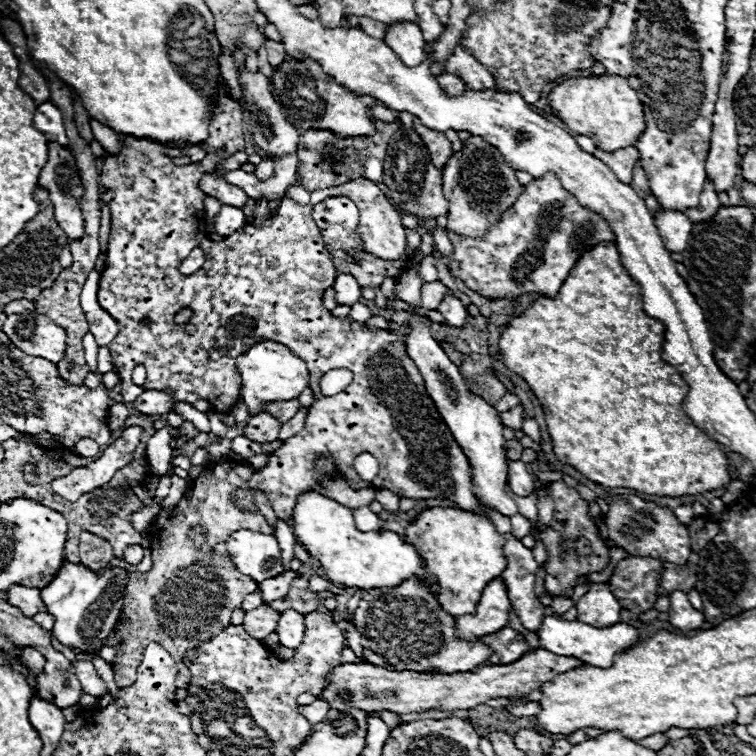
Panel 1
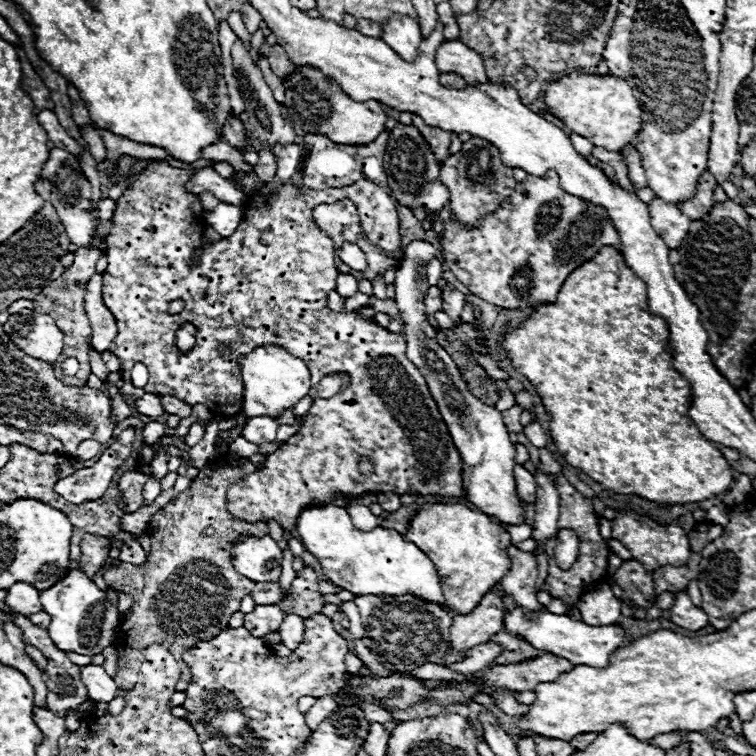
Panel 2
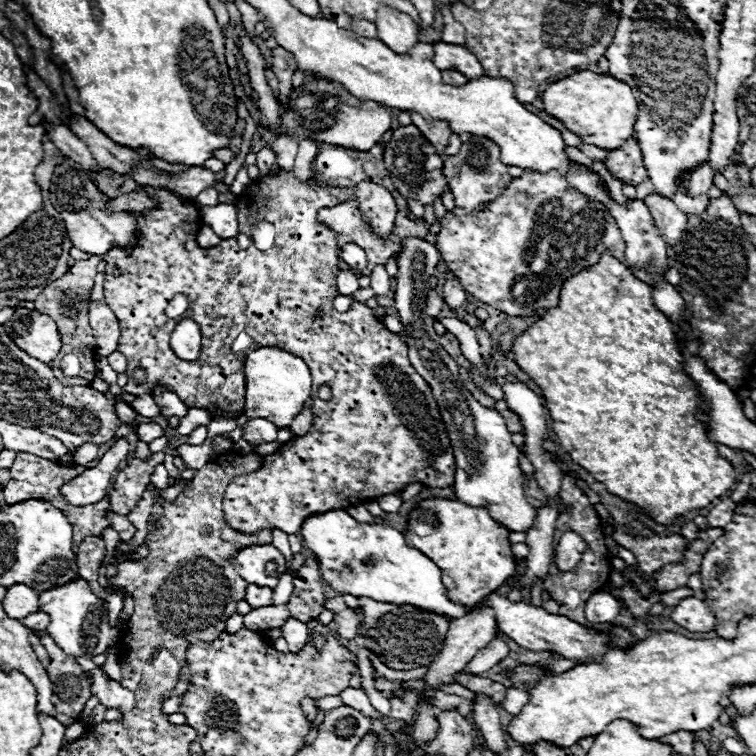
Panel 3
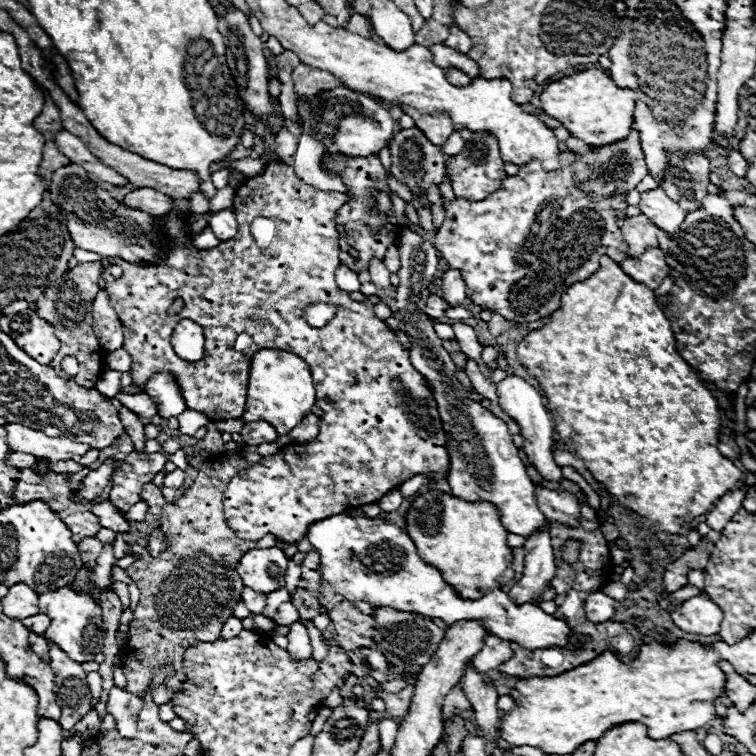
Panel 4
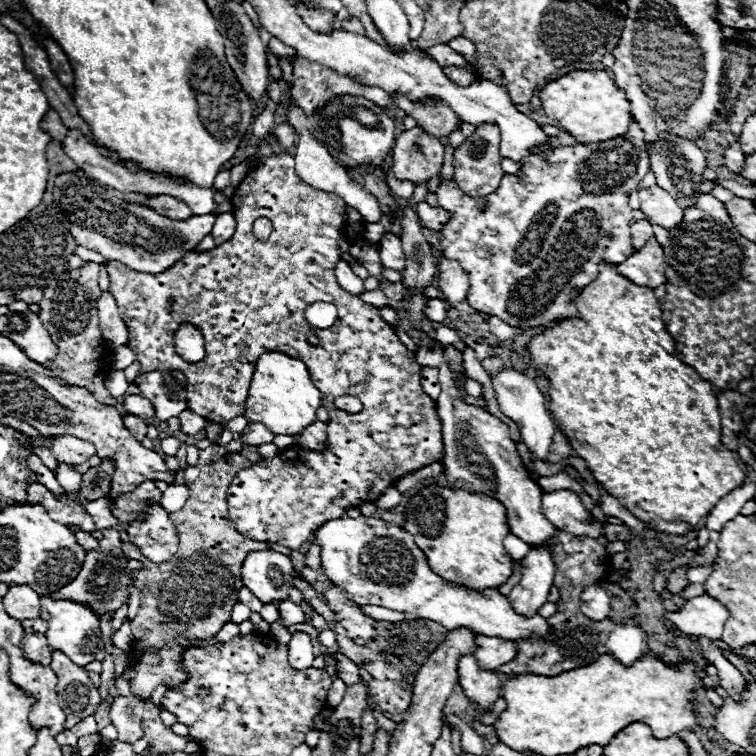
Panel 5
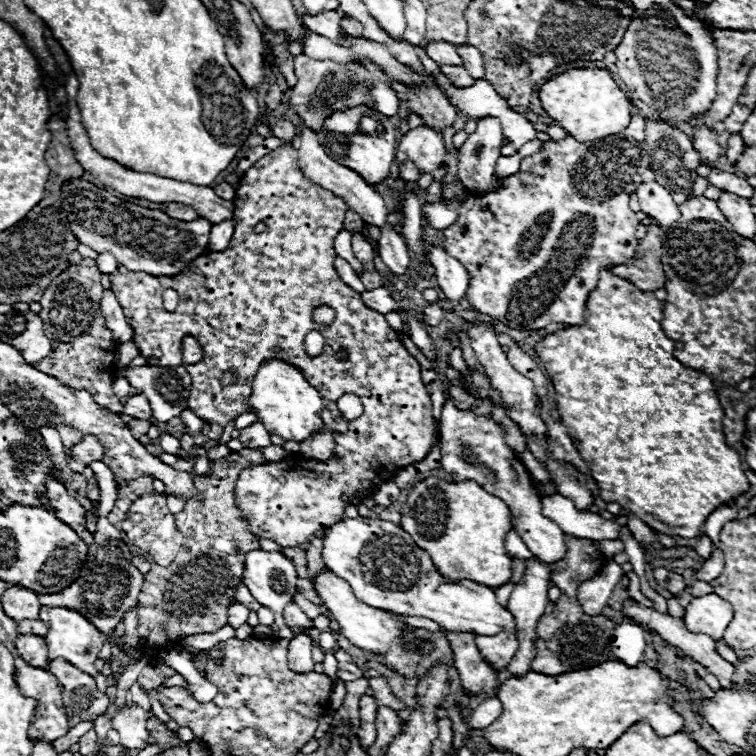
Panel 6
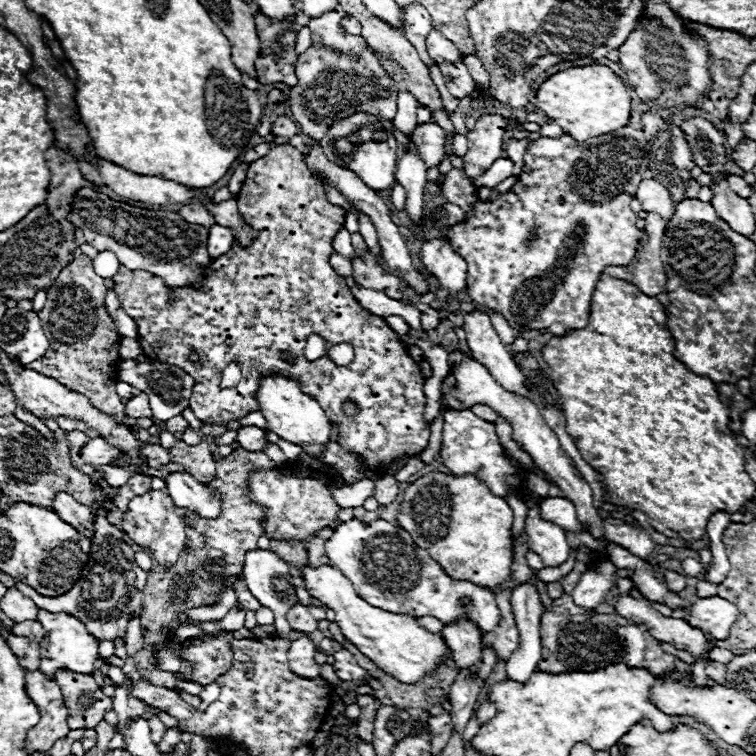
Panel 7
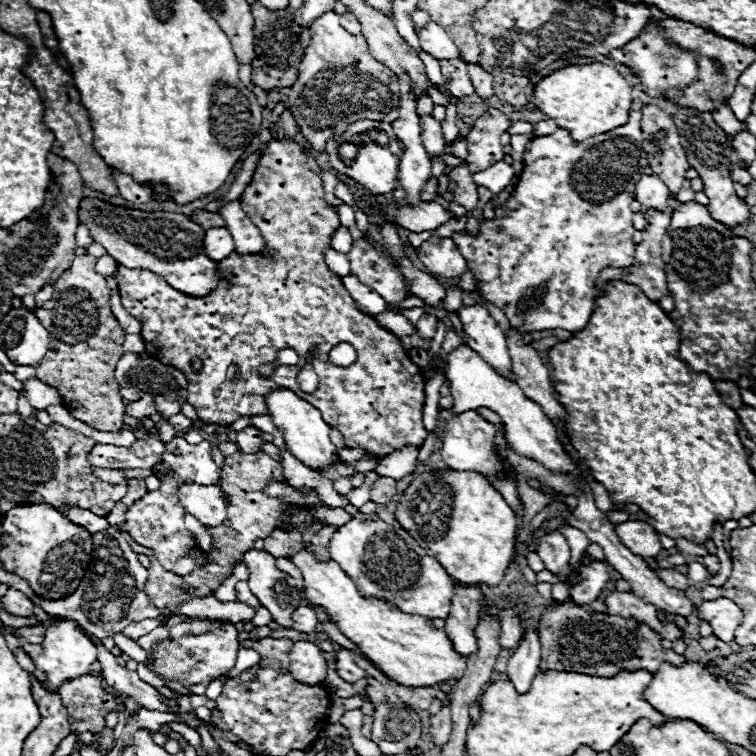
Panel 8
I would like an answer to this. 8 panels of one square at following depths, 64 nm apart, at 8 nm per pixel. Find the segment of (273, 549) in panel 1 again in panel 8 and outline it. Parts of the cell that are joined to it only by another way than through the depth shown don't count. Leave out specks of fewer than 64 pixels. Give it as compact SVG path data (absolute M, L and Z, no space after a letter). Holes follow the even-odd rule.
M248 550L248 552L244 554L244 562L246 562L248 570L250 570L248 586L250 586L252 594L256 594L256 598L260 600L260 604L270 610L270 614L272 614L272 618L274 618L274 622L276 622L278 626L282 626L282 628L292 628L292 618L290 618L290 616L292 616L292 612L296 610L296 606L302 604L302 600L300 600L294 584L290 582L292 576L288 576L288 574L282 572L282 570L278 570L278 568L276 568L276 558L274 558L272 554L268 554L266 550Z

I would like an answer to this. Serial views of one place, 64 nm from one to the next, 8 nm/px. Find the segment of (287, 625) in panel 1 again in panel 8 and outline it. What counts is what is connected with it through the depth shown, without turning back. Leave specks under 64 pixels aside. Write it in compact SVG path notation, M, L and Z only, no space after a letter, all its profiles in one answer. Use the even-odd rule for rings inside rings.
M300 640L294 642L290 650L290 674L304 684L324 684L326 680L326 658L322 650L308 642Z

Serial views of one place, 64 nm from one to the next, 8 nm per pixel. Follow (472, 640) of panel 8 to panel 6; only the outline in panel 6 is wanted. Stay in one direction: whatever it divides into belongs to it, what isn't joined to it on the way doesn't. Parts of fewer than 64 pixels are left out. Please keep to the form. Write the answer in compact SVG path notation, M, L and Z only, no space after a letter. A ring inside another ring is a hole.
M448 632L450 648L454 650L454 666L460 674L460 684L472 696L492 696L498 688L496 670L492 670L480 656L474 634Z

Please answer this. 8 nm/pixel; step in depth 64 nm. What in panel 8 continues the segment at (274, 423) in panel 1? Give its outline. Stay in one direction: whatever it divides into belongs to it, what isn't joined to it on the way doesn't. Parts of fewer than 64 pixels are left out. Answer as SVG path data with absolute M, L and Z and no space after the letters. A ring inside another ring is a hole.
M248 426L248 428L244 428L244 430L236 432L236 434L238 434L238 436L236 436L236 444L238 444L238 448L240 448L242 452L246 452L246 454L260 452L260 446L264 444L264 440L262 440L258 428Z

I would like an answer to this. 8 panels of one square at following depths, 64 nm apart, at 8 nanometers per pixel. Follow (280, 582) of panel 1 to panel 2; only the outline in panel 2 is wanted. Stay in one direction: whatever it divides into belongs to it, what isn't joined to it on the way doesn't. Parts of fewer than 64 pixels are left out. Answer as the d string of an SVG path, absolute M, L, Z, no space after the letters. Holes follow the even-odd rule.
M256 582L254 590L250 592L256 604L260 602L278 602L282 598L282 588L278 582Z

